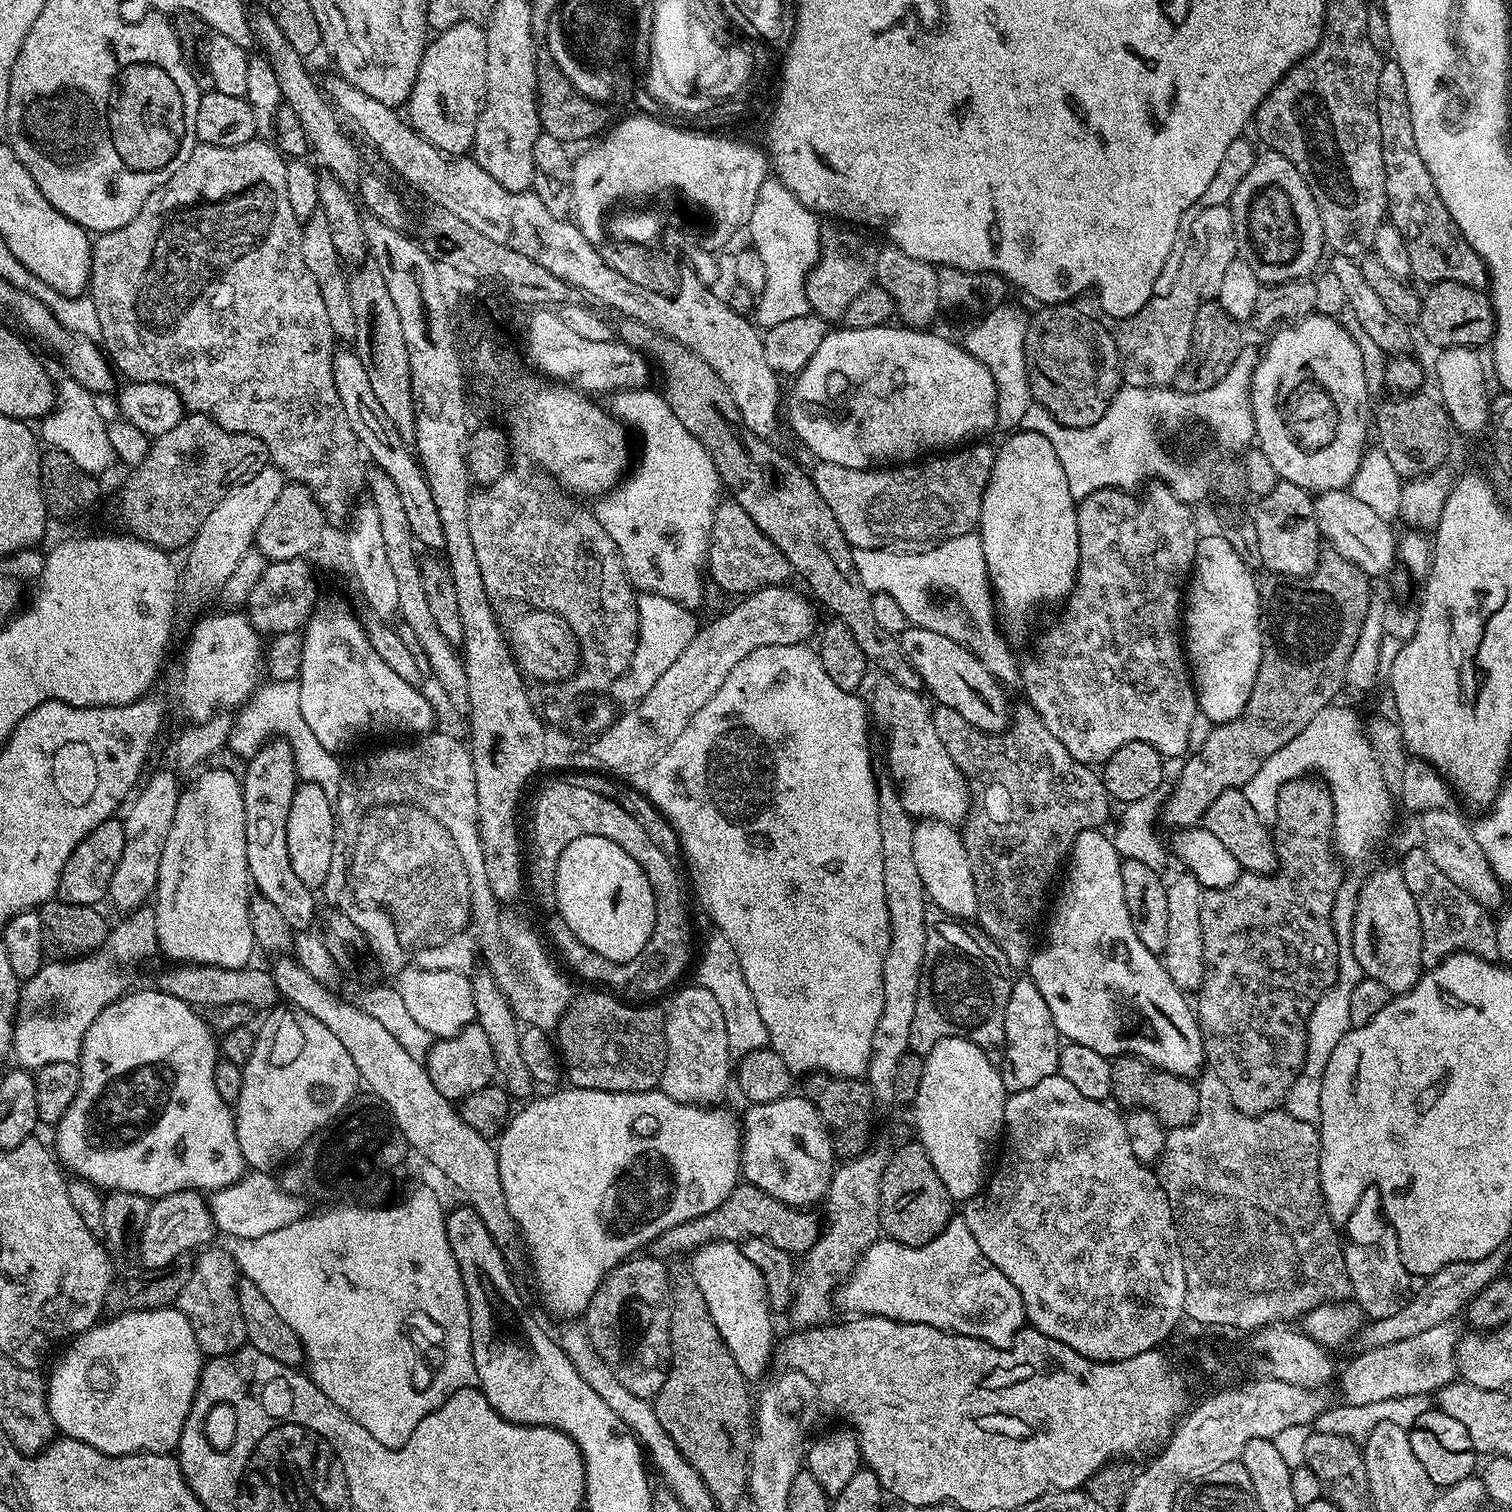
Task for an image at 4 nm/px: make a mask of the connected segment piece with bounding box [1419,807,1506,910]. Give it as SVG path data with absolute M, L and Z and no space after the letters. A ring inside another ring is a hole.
M1451 807L1425 808L1419 813L1424 852L1430 854L1430 858L1434 858L1434 866L1438 866L1438 870L1442 870L1442 874L1446 874L1446 878L1450 878L1454 886L1470 894L1474 902L1489 910L1499 909L1506 900L1505 885L1494 874L1486 854L1482 854L1482 846L1478 846L1469 821L1464 821L1458 813L1452 811Z

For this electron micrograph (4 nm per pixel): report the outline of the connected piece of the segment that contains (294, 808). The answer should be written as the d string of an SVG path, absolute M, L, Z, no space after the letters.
M301 783L294 794L294 802L290 802L286 846L290 854L290 866L294 866L294 874L298 874L298 878L302 878L308 888L323 889L330 874L332 856L338 852L336 836L338 840L338 817L334 811L333 797L322 786Z

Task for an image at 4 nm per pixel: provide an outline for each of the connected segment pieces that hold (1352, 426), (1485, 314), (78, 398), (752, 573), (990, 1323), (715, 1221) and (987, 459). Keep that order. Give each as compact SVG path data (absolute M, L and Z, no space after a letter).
M1319 314L1306 316L1303 320L1297 320L1295 324L1275 329L1271 333L1270 339L1272 341L1265 348L1262 348L1262 355L1259 357L1252 380L1253 422L1256 427L1255 443L1273 466L1279 479L1294 482L1294 486L1302 486L1309 494L1319 494L1339 488L1347 489L1359 470L1365 449L1370 444L1370 408L1368 412L1370 395L1367 392L1362 353L1359 350L1358 342L1350 336L1339 319Z
M1438 282L1431 285L1422 296L1420 319L1418 327L1424 331L1424 336L1433 344L1433 349L1439 350L1450 346L1466 346L1477 350L1483 349L1496 334L1496 315L1492 309L1492 301L1487 291L1470 286L1462 286L1462 282Z
M64 378L64 381L59 381L56 384L56 403L51 412L39 421L38 436L48 448L57 448L62 450L62 454L70 454L70 458L74 458L82 470L101 474L114 464L117 457L107 437L106 416L100 413L96 400L93 392L86 390L77 380Z
M731 498L716 506L706 570L722 591L740 592L736 594L755 592L765 586L780 586L790 576L787 558L772 545L766 534L762 534L762 530L758 530L754 518Z
M954 1218L930 1242L917 1248L881 1238L871 1244L838 1289L838 1304L848 1314L885 1316L903 1324L925 1324L984 1340L995 1348L1007 1348L1021 1335L1026 1324L1022 1294L982 1254L970 1226Z
M741 1182L728 1195L726 1202L722 1202L722 1206L714 1206L714 1210L710 1210L706 1214L679 1223L678 1226L664 1231L659 1238L653 1241L652 1252L659 1259L666 1260L672 1254L682 1252L690 1254L697 1248L715 1240L743 1242L750 1238L762 1238L774 1242L774 1246L778 1246L778 1250L803 1254L816 1241L818 1235L818 1228L808 1224L808 1214L807 1211L783 1204L778 1198L760 1190L758 1186Z
M976 443L923 462L871 470L821 460L810 475L818 494L822 494L822 502L830 506L853 548L920 550L933 542L966 534L979 525L982 498L996 452L988 444Z

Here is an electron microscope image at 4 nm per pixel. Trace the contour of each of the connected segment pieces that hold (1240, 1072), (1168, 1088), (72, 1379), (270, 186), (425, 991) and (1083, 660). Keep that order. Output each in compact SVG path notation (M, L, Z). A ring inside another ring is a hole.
M1282 832L1280 842L1272 840L1276 847L1278 867L1274 874L1259 872L1244 872L1230 886L1225 888L1210 888L1202 898L1202 946L1204 947L1204 981L1198 989L1194 1000L1194 1011L1200 1022L1200 1033L1204 1043L1204 1059L1207 1067L1222 1078L1222 1086L1232 1099L1232 1105L1247 1116L1261 1116L1267 1112L1275 1112L1283 1105L1290 1086L1294 1086L1294 1078L1304 1065L1308 1049L1308 1019L1315 1004L1322 998L1323 992L1335 984L1339 972L1339 958L1349 945L1336 937L1336 928L1332 925L1332 911L1336 908L1336 895L1340 892L1340 883L1344 876L1335 853L1324 854L1324 848L1316 844L1310 846L1310 838L1304 832Z
M1117 1056L1112 1060L1111 1099L1124 1110L1150 1110L1168 1128L1188 1124L1196 1117L1199 1093L1199 1087L1189 1077L1175 1076L1166 1070L1155 1068L1138 1056Z
M179 1307L155 1308L141 1312L122 1312L87 1328L64 1352L52 1377L47 1377L48 1409L57 1429L65 1437L86 1442L94 1450L111 1456L135 1452L171 1453L180 1443L182 1426L190 1414L200 1372L206 1357L194 1338L194 1330Z
M257 138L242 146L210 146L197 143L196 149L186 158L186 163L174 170L174 178L170 178L146 202L142 202L142 210L113 232L99 233L92 240L92 273L88 279L87 295L94 302L94 310L98 310L99 339L102 348L110 357L115 371L126 376L129 381L138 383L168 384L180 396L180 403L189 413L208 416L218 427L229 434L245 434L261 440L268 451L269 461L284 473L289 481L304 484L312 489L314 498L320 504L325 517L340 516L349 507L348 499L366 484L366 472L360 469L362 449L357 443L342 399L334 384L334 362L338 349L338 337L330 326L330 317L326 314L326 305L322 303L322 294L318 290L318 282L314 282L314 274L302 259L302 221L294 216L293 207L289 203L286 191L286 157L275 143L265 142Z
M431 966L408 971L403 973L403 975L405 974L404 981L398 984L402 1002L406 1002L406 1007L410 1010L412 1017L425 1030L430 1030L433 1038L458 1034L466 1025L475 1021L478 1011L476 996L472 993L471 982L463 976L465 974L463 971Z
M1163 482L1149 483L1144 490L1141 496L1135 496L1137 493L1132 490L1107 488L1098 490L1087 496L1085 500L1079 501L1076 521L1078 522L1080 557L1076 584L1059 609L1061 612L1056 625L1049 630L1048 637L1037 646L1036 657L1026 661L1025 664L1023 661L1020 668L1022 689L1024 688L1025 694L1028 695L1025 696L1027 703L1031 704L1033 710L1040 715L1042 722L1046 722L1050 734L1054 734L1054 738L1058 738L1058 742L1062 742L1062 746L1066 746L1066 750L1070 750L1070 754L1078 758L1078 762L1089 766L1103 765L1104 761L1114 754L1114 750L1126 746L1126 742L1146 742L1154 746L1154 750L1158 750L1165 758L1184 756L1189 751L1190 730L1198 714L1196 690L1186 663L1186 653L1182 647L1182 597L1185 595L1186 581L1189 579L1192 563L1196 557L1198 539L1196 516L1192 513L1195 511L1193 505L1182 502Z

